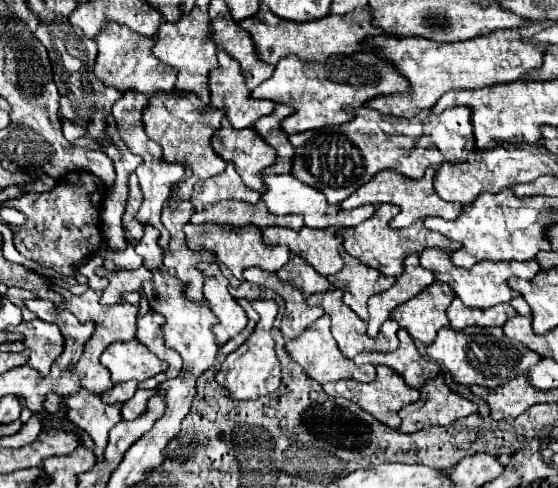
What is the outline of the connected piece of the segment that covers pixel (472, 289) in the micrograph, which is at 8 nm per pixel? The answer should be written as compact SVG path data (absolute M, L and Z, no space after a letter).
M426 248L420 254L420 264L424 268L430 268L436 274L436 280L446 282L452 286L452 290L456 292L456 296L466 304L466 306L474 306L474 308L492 308L496 304L502 302L510 302L512 298L516 298L516 290L512 290L508 286L510 278L534 278L540 272L540 264L536 260L528 260L528 262L492 262L492 260L484 260L478 262L472 268L460 268L454 266L450 260L450 252L444 248Z

